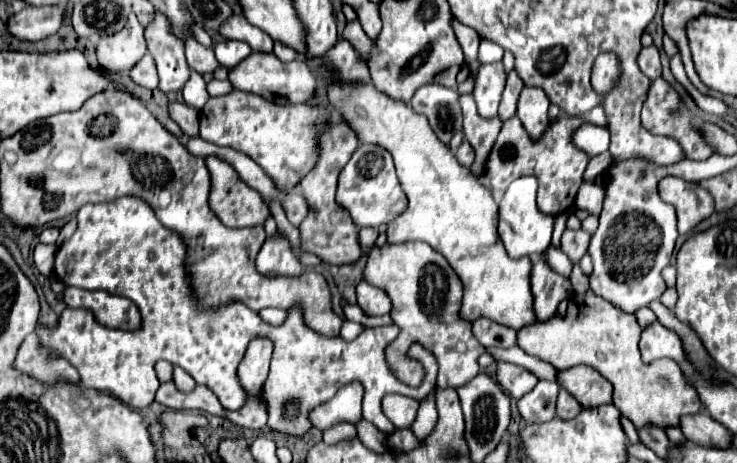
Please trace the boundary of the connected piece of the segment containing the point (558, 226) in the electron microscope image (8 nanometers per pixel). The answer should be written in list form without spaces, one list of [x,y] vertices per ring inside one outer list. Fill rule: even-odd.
[[[572,206],[572,208],[568,210],[568,214],[564,212],[558,215],[554,223],[554,230],[552,234],[551,244],[556,244],[556,246],[560,247],[561,236],[564,230],[566,230],[566,220],[568,220],[568,216],[570,216],[570,214],[574,214],[574,210],[576,210],[576,208]]]

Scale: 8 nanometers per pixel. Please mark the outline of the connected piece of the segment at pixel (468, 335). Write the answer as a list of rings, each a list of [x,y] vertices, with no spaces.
[[[404,242],[404,244],[384,244],[382,248],[374,246],[366,268],[364,268],[364,278],[368,284],[382,288],[390,298],[392,298],[392,320],[400,328],[400,334],[392,346],[388,346],[388,360],[402,360],[402,348],[406,350],[410,344],[418,342],[424,346],[428,352],[434,354],[438,360],[438,388],[458,388],[468,384],[478,372],[478,356],[484,352],[484,346],[474,338],[472,334],[472,324],[464,322],[458,316],[460,310],[460,298],[462,298],[462,282],[456,276],[456,272],[450,268],[446,258],[432,250],[424,242]]]

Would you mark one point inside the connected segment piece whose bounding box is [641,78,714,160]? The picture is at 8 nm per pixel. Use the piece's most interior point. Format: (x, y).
(656, 114)

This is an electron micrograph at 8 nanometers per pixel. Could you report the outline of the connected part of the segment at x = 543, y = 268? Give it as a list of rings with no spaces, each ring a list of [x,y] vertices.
[[[538,258],[532,266],[532,296],[536,322],[546,322],[556,314],[556,308],[562,300],[572,294],[570,280],[548,268],[548,264]]]

